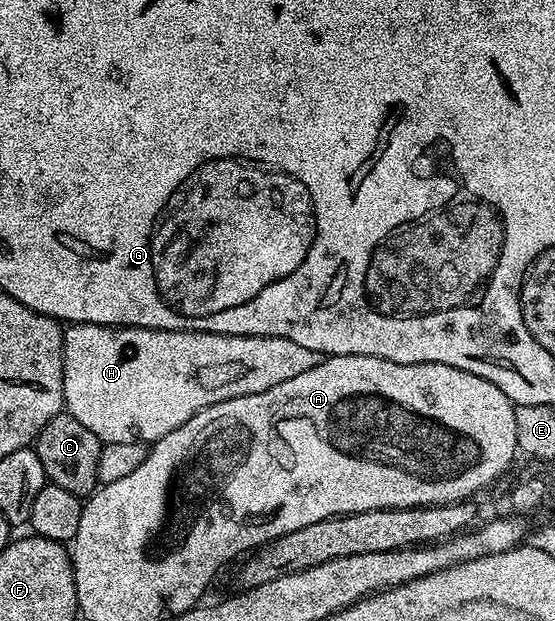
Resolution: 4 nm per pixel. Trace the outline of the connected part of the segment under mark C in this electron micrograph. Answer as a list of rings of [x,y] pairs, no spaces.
[[[62,411],[37,435],[34,448],[38,459],[42,462],[42,471],[51,484],[70,491],[70,495],[87,499],[98,488],[98,457],[102,442],[94,431],[89,431],[83,423],[78,423],[72,414]]]

